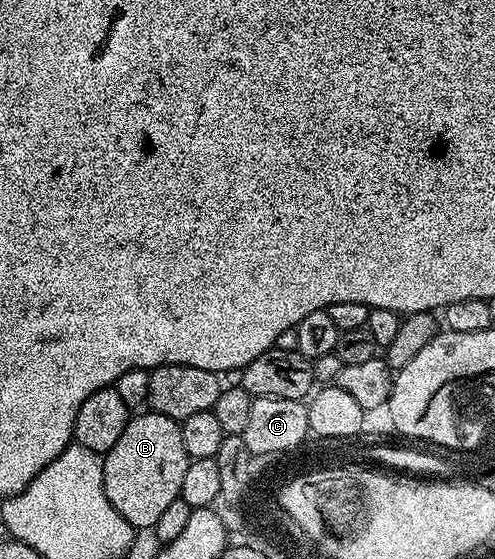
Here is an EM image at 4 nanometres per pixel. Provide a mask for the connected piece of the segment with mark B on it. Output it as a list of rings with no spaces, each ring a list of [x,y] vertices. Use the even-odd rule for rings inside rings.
[[[150,410],[140,411],[128,419],[125,430],[121,430],[121,438],[113,442],[113,446],[103,456],[103,481],[105,482],[105,494],[109,502],[129,522],[136,530],[154,529],[157,518],[161,518],[161,513],[179,499],[181,481],[185,479],[185,470],[189,463],[189,457],[185,450],[185,442],[181,442],[181,430],[179,424],[170,420],[165,414]]]

